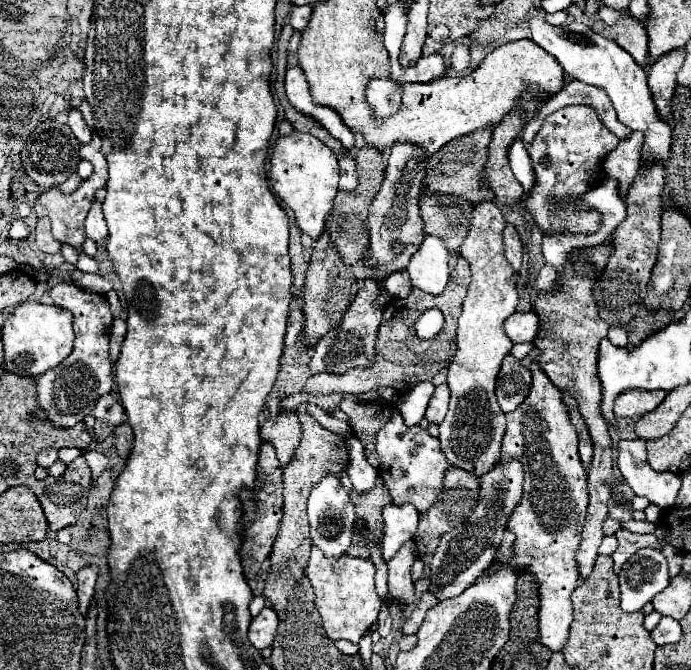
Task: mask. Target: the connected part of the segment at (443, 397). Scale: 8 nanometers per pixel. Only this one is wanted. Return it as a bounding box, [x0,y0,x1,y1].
[425,383,449,425]

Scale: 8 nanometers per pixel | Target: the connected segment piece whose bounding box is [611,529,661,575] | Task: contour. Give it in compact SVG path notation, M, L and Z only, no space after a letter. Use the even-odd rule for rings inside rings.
M621 529L617 535L617 541L619 541L619 547L615 549L615 553L611 555L613 559L613 569L615 573L619 575L623 563L637 551L637 549L643 549L643 547L655 547L655 549L661 549L661 539L657 535L639 535L639 533L631 533L631 531L625 531Z

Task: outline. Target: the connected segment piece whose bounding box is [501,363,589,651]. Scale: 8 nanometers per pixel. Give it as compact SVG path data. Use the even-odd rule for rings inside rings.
M537 363L531 367L531 373L533 373L531 393L523 401L523 405L519 405L513 413L507 413L507 431L501 445L501 463L517 459L523 463L523 473L525 473L521 505L513 509L513 515L507 521L507 529L517 535L513 567L519 571L531 571L533 575L537 575L539 597L541 597L541 605L539 605L541 643L551 651L561 651L565 647L565 641L569 637L569 627L573 623L573 607L569 597L573 589L579 585L575 553L581 541L581 529L585 523L585 509L589 501L587 473L577 453L577 433L569 421L567 407L561 401L561 391L549 381L549 377L545 377L545 373L541 373Z

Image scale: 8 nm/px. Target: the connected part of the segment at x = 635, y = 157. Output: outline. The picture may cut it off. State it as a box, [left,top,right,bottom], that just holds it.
[603,133,643,201]

